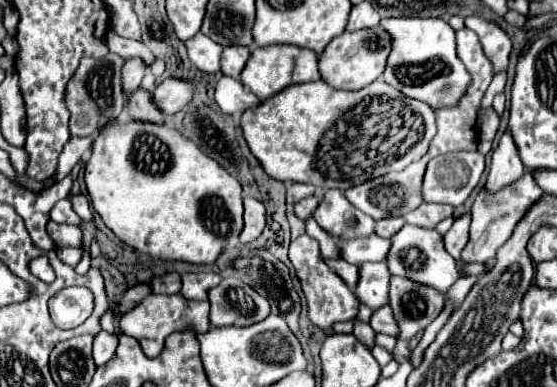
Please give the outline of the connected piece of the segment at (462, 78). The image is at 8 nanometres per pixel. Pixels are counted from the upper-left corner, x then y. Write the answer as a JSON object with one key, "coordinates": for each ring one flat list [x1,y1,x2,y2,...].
{"coordinates":[[388,18,382,20,382,26,392,36,392,54,388,58,384,80,396,90,400,90,404,96,428,102,434,110,456,106,460,102,460,96,464,96,464,88,468,88,470,76,456,54,456,40,452,26,440,18]]}

